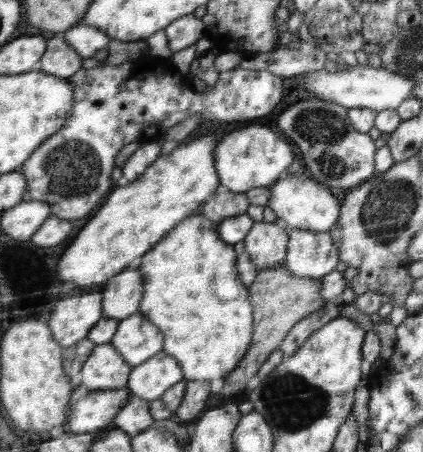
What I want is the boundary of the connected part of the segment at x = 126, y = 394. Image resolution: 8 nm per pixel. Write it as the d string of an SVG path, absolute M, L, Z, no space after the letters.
M129 388L83 391L70 410L71 433L105 430L133 397Z

